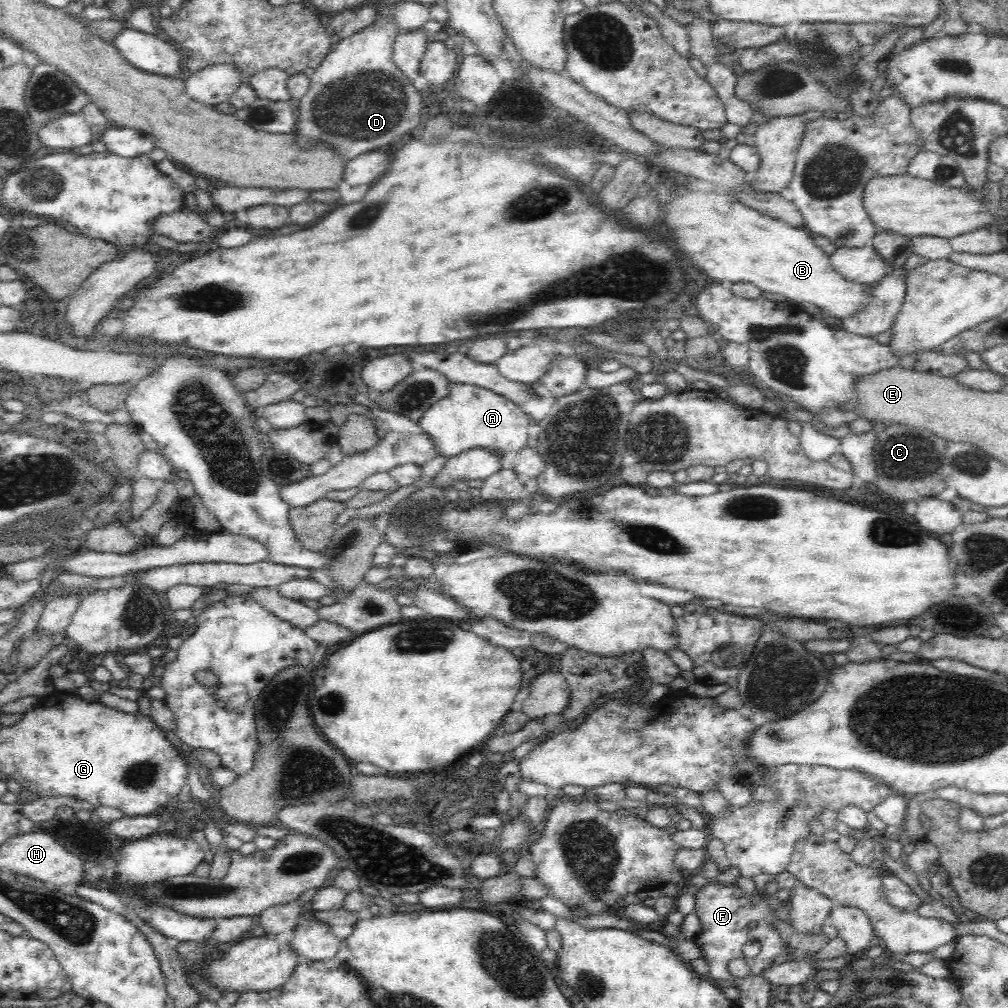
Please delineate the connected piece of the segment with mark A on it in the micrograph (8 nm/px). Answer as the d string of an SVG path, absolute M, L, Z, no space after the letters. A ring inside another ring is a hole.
M450 382L448 389L449 394L430 406L418 421L421 430L435 442L440 455L453 457L478 448L515 454L527 444L530 418L508 398L474 384Z

